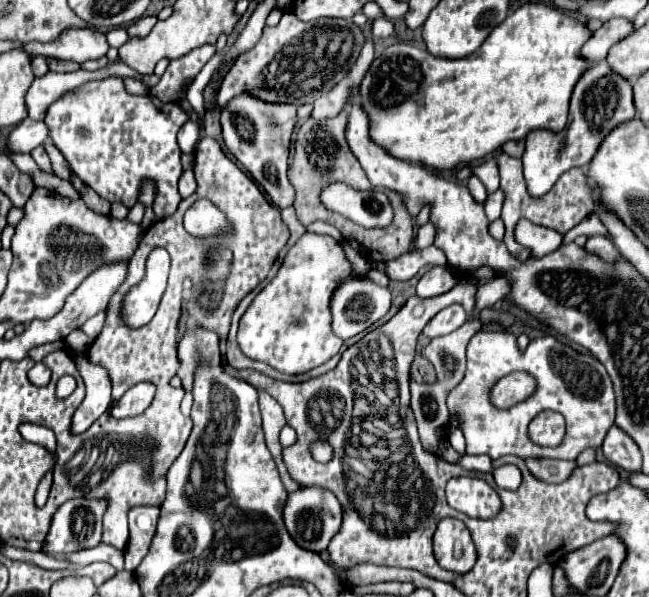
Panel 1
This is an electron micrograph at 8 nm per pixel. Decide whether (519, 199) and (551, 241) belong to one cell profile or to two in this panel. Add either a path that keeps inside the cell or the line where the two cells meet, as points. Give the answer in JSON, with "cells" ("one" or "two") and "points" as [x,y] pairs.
{"cells":"two","points":[[531,257],[531,249],[522,246],[522,244],[515,240],[514,231],[517,222],[526,218],[533,224],[556,230],[562,236]]}

